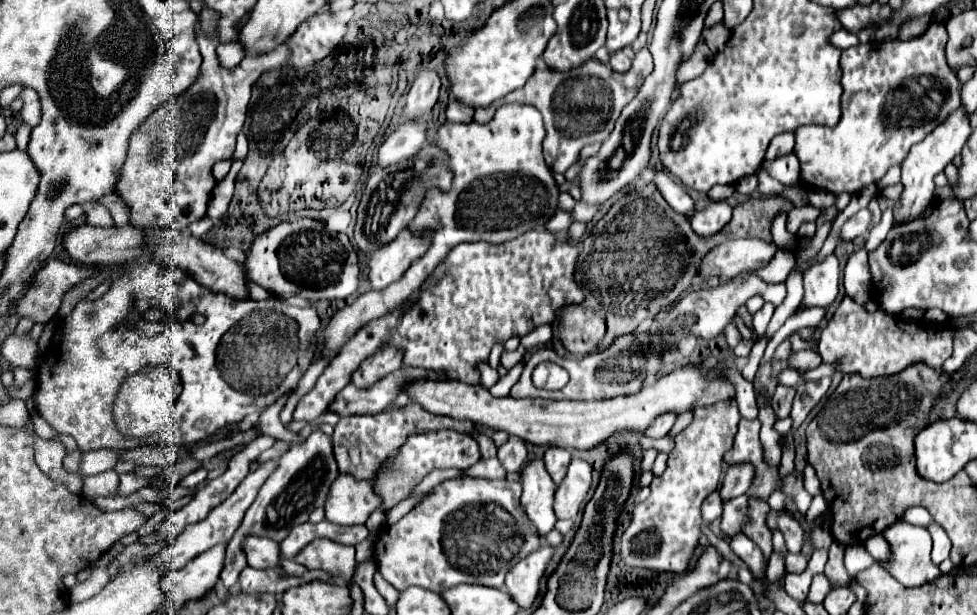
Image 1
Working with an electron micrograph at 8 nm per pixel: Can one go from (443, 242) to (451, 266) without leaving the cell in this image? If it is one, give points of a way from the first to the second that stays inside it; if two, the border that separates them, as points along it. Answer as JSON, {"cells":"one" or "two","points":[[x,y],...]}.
{"cells":"two","points":[[419,289],[422,286],[423,280],[426,280],[428,275],[431,275],[432,271],[442,263],[450,249],[453,249],[460,243],[485,241]]}

